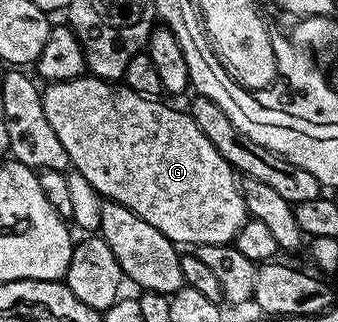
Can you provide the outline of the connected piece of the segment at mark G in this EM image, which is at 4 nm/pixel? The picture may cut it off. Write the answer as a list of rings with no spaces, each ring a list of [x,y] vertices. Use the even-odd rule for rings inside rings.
[[[90,75],[68,81],[53,81],[46,88],[42,90],[45,119],[49,119],[53,132],[57,134],[57,139],[61,139],[61,147],[65,147],[73,169],[80,172],[89,181],[100,198],[116,201],[129,207],[129,211],[141,215],[141,219],[145,219],[145,223],[153,223],[153,227],[157,227],[157,231],[161,231],[170,241],[176,242],[180,246],[229,245],[234,242],[237,231],[241,231],[241,227],[247,222],[249,216],[245,207],[243,190],[237,180],[235,170],[219,154],[217,147],[213,147],[213,143],[209,143],[209,139],[205,139],[205,135],[201,135],[201,127],[197,127],[197,123],[193,123],[190,112],[183,110],[182,113],[179,109],[170,109],[169,106],[162,105],[164,103],[162,100],[142,97],[122,83],[102,81],[101,78]]]

